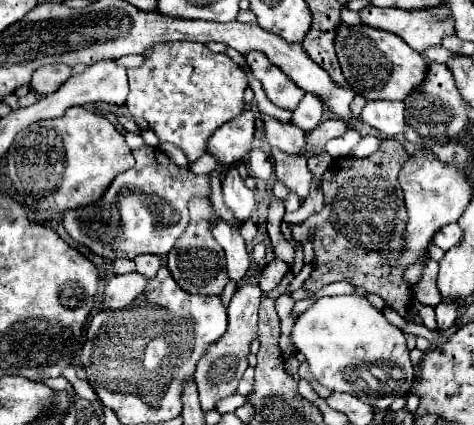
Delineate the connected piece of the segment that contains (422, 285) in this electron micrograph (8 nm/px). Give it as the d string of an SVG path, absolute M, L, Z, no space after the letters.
M428 260L426 266L424 266L424 276L422 276L422 280L414 286L414 298L416 298L420 304L432 306L432 308L442 302L440 292L436 290L436 274L438 274L438 262Z

